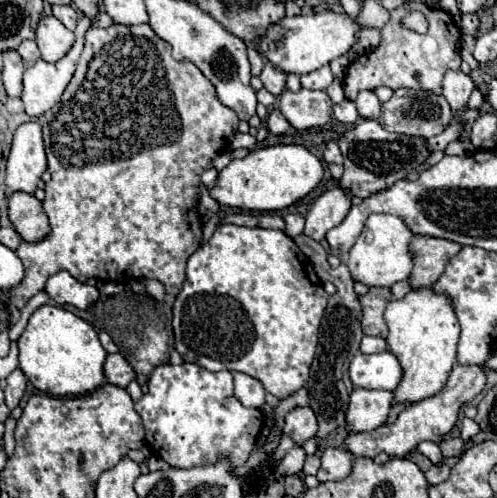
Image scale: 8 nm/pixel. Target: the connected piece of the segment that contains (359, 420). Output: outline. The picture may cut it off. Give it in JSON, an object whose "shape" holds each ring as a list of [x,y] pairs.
{"shape":[[[355,388],[347,410],[347,426],[353,432],[371,432],[385,424],[393,408],[393,392]]]}

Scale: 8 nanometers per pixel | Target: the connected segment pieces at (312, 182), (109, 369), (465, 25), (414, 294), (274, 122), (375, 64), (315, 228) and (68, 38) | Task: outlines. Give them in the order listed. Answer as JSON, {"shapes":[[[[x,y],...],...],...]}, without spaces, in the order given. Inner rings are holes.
{"shapes":[[[[281,144],[257,148],[241,160],[231,160],[229,166],[219,172],[219,182],[215,188],[209,190],[209,194],[221,206],[255,212],[275,212],[305,198],[321,182],[321,178],[323,166],[305,146]]],[[[109,354],[105,362],[105,376],[111,384],[125,388],[131,380],[135,380],[135,370],[121,354]]],[[[461,14],[460,31],[463,34],[469,34],[469,36],[477,36],[477,26],[479,26],[479,20],[477,20],[477,14]]],[[[417,288],[407,292],[401,300],[391,300],[385,308],[385,322],[389,326],[387,344],[403,366],[403,380],[395,390],[395,404],[411,400],[425,400],[435,396],[447,382],[451,368],[457,362],[459,320],[455,316],[453,300],[447,294],[437,294],[433,288]]],[[[271,110],[269,118],[267,118],[267,126],[269,126],[271,134],[285,134],[291,124],[285,120],[285,116],[279,110]]],[[[411,2],[411,4],[399,6],[397,10],[391,12],[391,20],[383,28],[381,44],[375,50],[361,54],[355,62],[349,64],[347,76],[343,80],[345,98],[355,100],[357,92],[375,90],[379,86],[389,86],[391,90],[423,88],[427,92],[441,94],[443,74],[447,70],[459,70],[459,66],[461,66],[459,38],[461,38],[461,32],[449,12],[429,8],[423,2]],[[409,10],[419,10],[425,14],[425,18],[429,22],[429,28],[425,34],[411,32],[409,28],[403,26],[403,18],[405,18],[405,14],[409,14]]],[[[341,188],[327,190],[309,210],[303,234],[313,240],[323,240],[325,234],[339,226],[351,208],[351,196]]],[[[43,16],[37,26],[37,46],[43,60],[57,62],[61,60],[75,42],[75,34],[67,30],[55,16]]]]}

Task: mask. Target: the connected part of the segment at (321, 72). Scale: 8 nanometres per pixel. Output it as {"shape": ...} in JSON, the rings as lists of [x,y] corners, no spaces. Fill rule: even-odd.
{"shape":[[[323,66],[315,72],[307,72],[301,76],[301,86],[309,90],[326,90],[327,86],[333,82],[334,76],[331,74],[329,66]]]}

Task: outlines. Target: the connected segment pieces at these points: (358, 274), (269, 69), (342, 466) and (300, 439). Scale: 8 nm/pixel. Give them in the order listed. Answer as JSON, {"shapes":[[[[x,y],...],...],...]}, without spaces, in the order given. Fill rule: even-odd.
{"shapes":[[[[371,214],[355,246],[349,250],[347,266],[353,278],[367,286],[387,286],[387,288],[399,280],[405,280],[413,268],[411,238],[413,232],[403,224],[403,220],[399,220],[399,216]]],[[[267,62],[265,68],[263,68],[263,72],[261,72],[261,80],[263,80],[263,86],[265,86],[271,94],[279,96],[281,90],[285,88],[287,72],[279,72],[279,68],[275,68],[275,64]]],[[[325,448],[321,454],[321,466],[317,470],[319,482],[341,480],[351,472],[353,456],[345,448]]],[[[293,408],[285,418],[283,434],[287,434],[297,446],[303,446],[307,440],[315,438],[317,418],[311,408]]]]}

